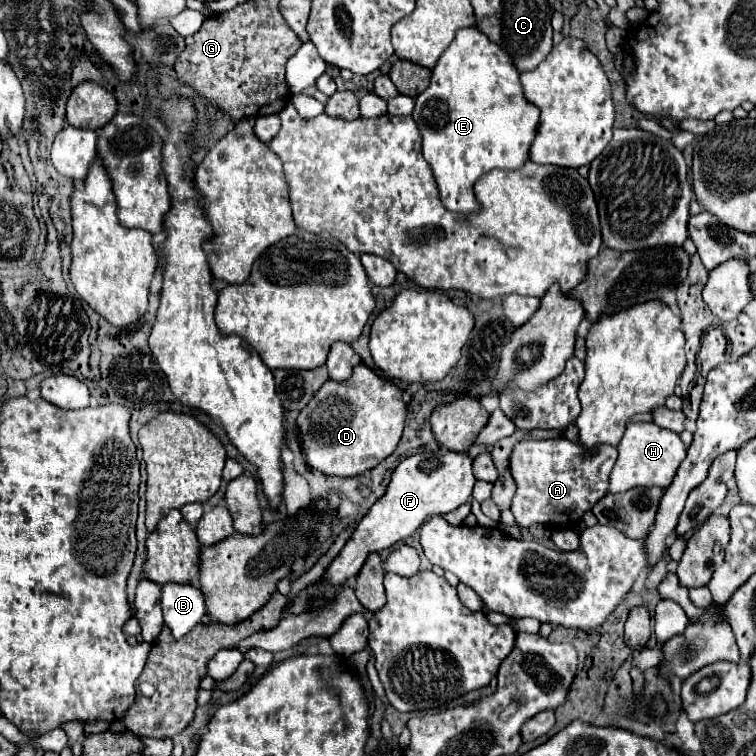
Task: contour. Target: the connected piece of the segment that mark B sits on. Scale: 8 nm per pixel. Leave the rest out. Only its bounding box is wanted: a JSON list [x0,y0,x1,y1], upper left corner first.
[163,583,207,637]

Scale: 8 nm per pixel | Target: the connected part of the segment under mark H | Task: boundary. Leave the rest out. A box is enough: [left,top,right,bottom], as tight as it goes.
[609,423,685,493]

